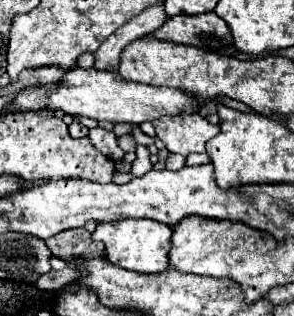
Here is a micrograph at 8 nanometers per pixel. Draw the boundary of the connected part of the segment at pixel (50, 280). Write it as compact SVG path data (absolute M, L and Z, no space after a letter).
M70 267L62 269L62 271L48 271L46 275L40 275L38 277L36 285L40 289L44 289L44 291L58 291L58 289L66 287L70 281L74 281L78 275L80 273L74 271L74 269L70 269Z

